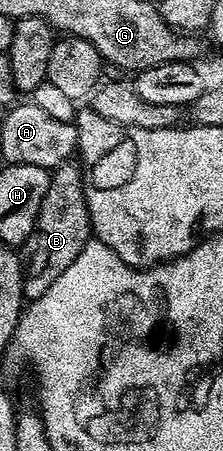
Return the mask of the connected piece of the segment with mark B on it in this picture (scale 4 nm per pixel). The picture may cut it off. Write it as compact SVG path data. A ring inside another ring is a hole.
M69 162L60 165L51 173L52 181L46 190L46 198L42 198L42 210L38 210L38 218L28 241L22 246L22 267L24 270L24 299L31 302L42 298L58 277L82 254L93 235L88 200L84 197L84 177L79 167Z

